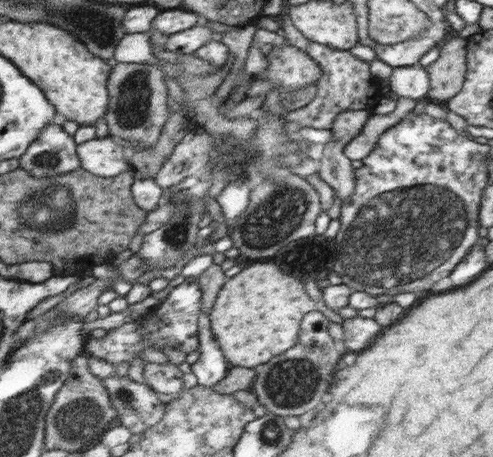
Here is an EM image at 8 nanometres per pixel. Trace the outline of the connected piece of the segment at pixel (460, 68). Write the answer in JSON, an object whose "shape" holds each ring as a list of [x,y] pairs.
{"shape":[[[451,35],[439,49],[439,57],[424,67],[428,74],[426,96],[439,100],[453,99],[465,80],[466,40]]]}

